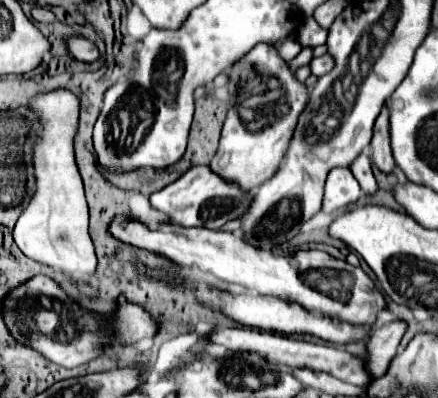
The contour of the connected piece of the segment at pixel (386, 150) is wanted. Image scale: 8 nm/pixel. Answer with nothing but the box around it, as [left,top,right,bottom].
[370,107,396,173]

